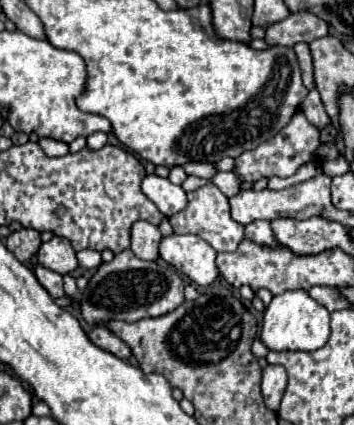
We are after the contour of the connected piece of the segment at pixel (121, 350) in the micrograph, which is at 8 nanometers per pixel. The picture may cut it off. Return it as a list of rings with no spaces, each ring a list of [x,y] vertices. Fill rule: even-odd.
[[[95,325],[89,331],[89,339],[97,347],[101,347],[101,349],[113,353],[113,355],[117,355],[119,359],[129,359],[129,355],[131,355],[131,349],[119,337],[115,337],[107,327],[103,327],[103,325]]]

